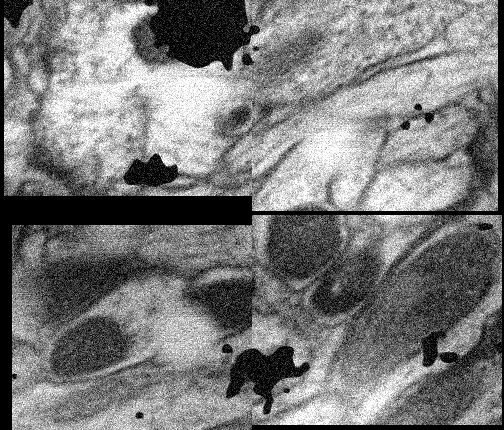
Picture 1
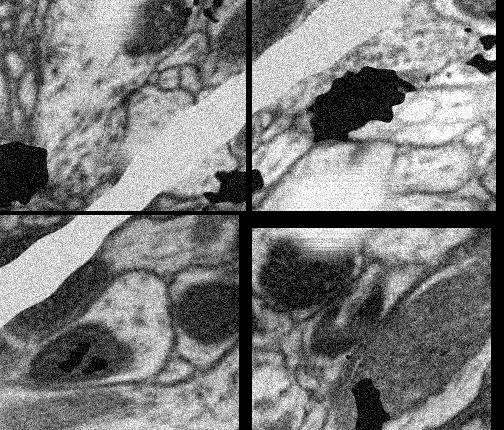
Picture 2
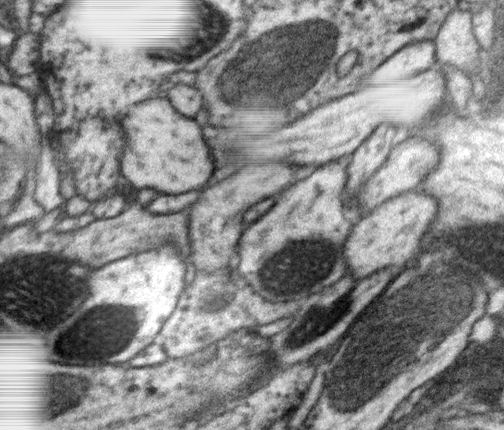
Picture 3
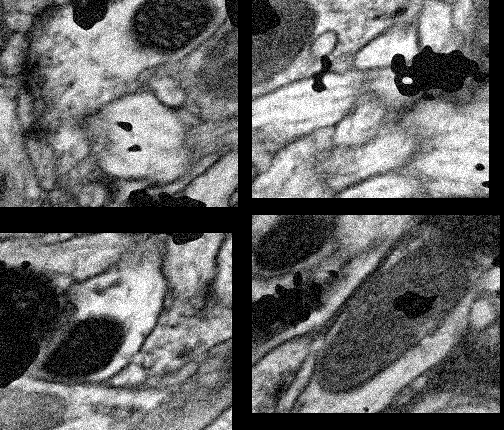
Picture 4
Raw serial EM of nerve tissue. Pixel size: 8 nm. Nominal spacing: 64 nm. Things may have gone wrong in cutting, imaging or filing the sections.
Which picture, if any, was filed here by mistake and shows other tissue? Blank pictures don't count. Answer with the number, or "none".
none

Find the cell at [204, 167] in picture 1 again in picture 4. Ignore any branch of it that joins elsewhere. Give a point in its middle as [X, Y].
[135, 136]

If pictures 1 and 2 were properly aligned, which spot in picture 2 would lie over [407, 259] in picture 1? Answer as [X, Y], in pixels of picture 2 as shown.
[417, 291]

